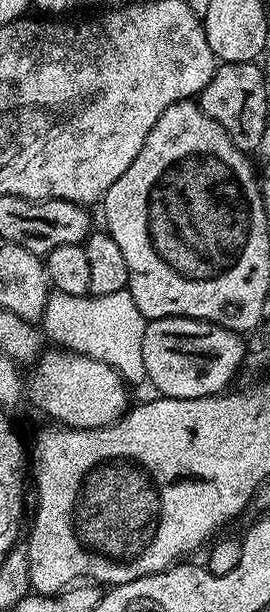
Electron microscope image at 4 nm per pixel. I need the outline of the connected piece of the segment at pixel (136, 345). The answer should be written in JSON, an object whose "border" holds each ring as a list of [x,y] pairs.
{"border":[[[127,290],[102,296],[76,296],[54,291],[39,321],[44,335],[49,335],[57,343],[54,345],[77,352],[80,356],[107,362],[129,386],[146,383],[147,380],[143,366],[143,334],[146,323],[145,315],[139,310],[139,306],[135,306],[135,298],[131,298]]]}

